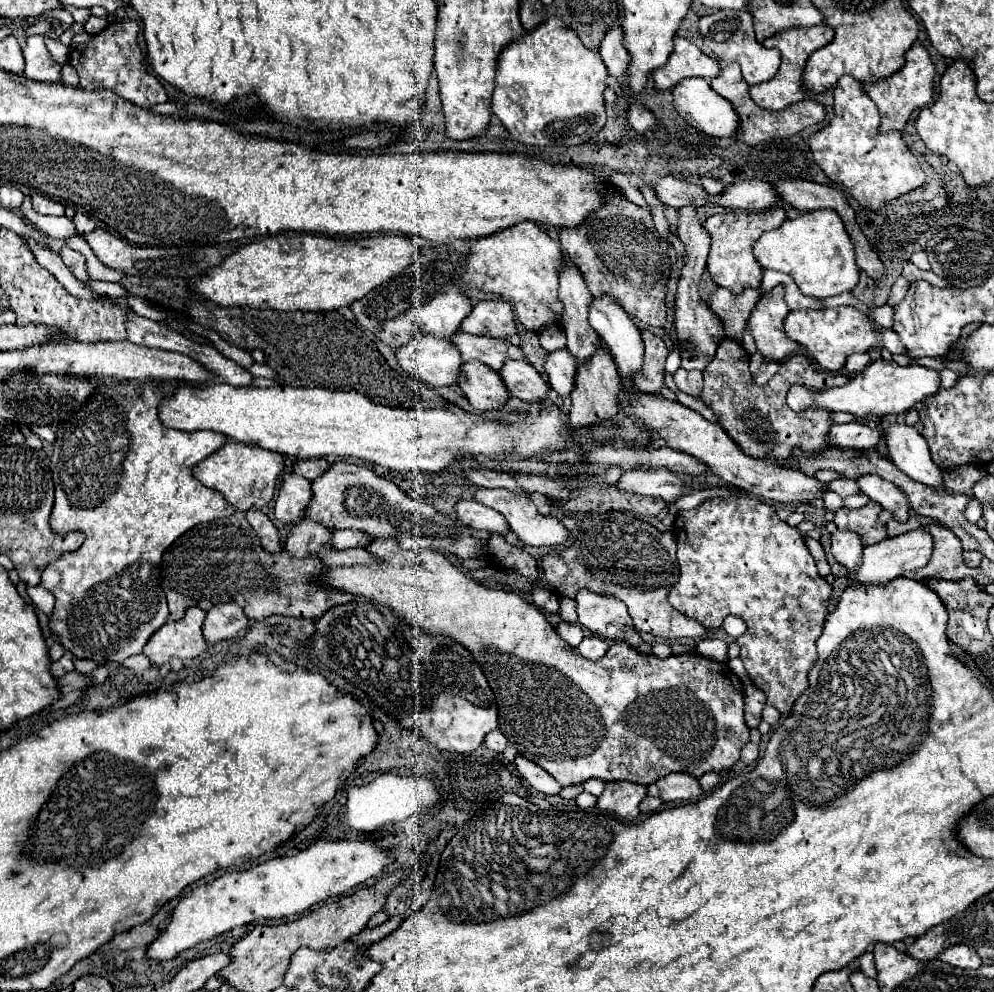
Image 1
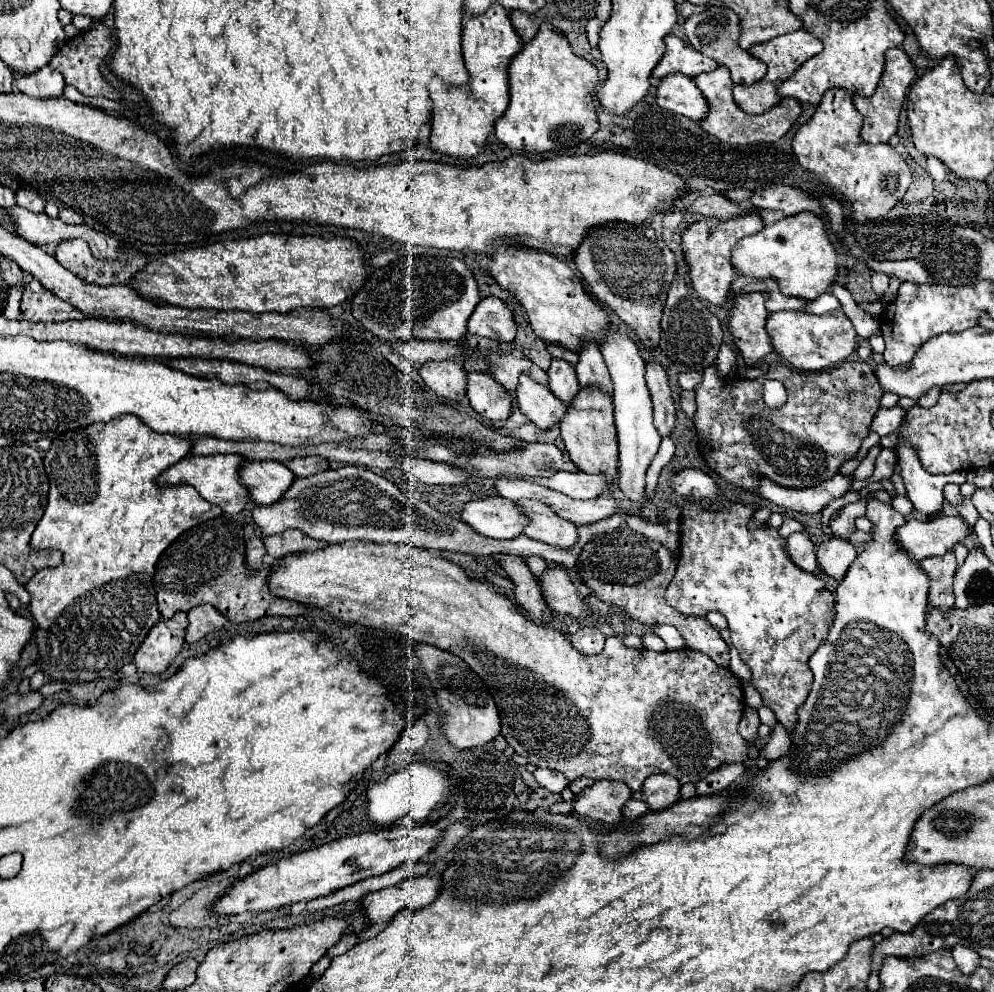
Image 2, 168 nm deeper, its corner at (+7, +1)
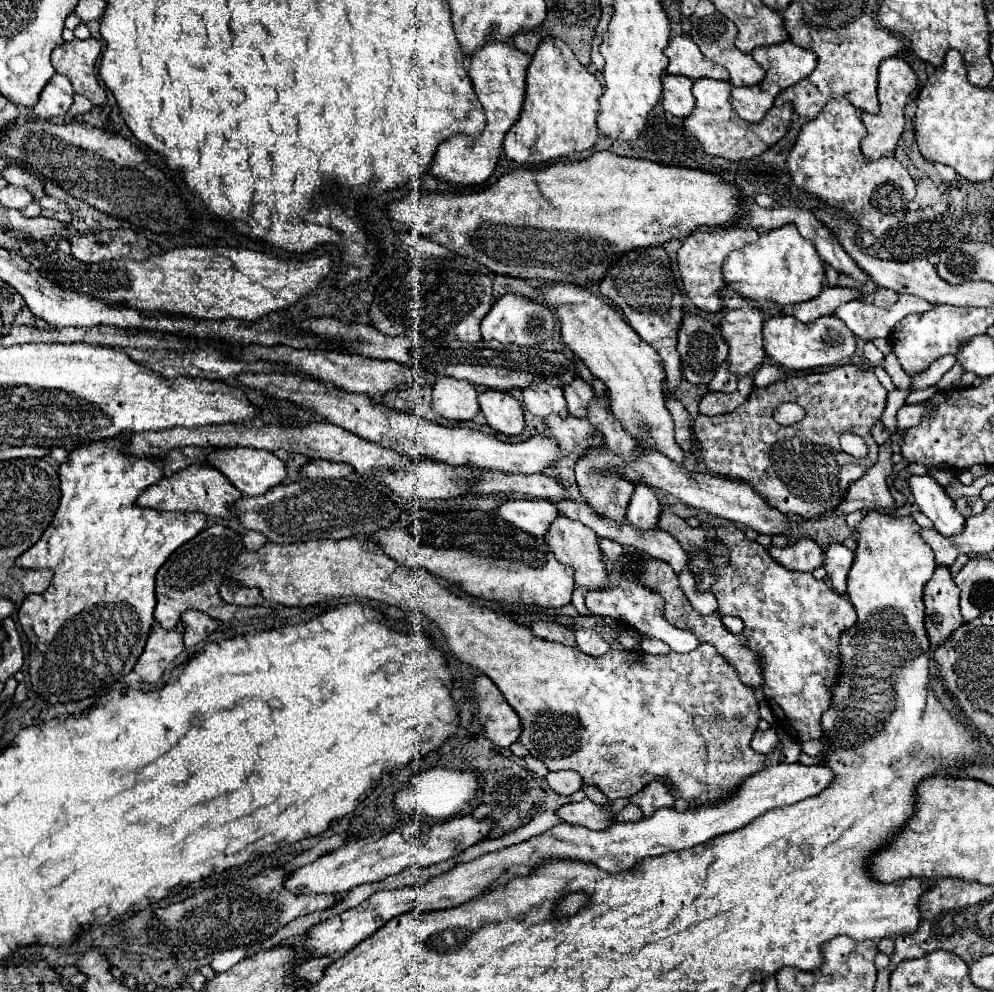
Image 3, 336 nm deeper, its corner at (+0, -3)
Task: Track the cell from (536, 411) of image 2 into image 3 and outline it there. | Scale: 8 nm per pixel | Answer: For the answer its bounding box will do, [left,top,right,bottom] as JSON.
[544,415,604,457]

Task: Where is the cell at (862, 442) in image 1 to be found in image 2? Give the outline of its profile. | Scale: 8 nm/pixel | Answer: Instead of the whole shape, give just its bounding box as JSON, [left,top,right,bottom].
[871,405,905,437]

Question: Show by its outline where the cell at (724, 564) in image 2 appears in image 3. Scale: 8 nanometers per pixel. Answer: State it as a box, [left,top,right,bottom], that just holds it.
[690,525,856,743]

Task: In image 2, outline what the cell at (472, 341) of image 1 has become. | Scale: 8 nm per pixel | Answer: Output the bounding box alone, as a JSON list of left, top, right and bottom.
[489,351,549,391]

